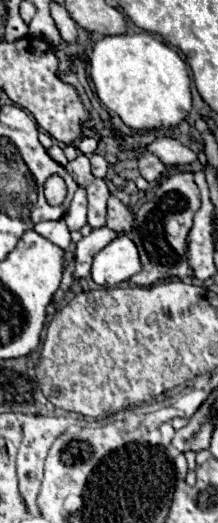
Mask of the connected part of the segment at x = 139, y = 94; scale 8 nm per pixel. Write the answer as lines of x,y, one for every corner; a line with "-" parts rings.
148,32
140,34
122,34
122,36
102,36
90,52
90,76
96,84
98,98
106,104
106,108
122,118
126,126
134,132
142,130
158,130
158,128
174,128
178,126
188,112
192,110
192,94
190,94
190,76
188,66
178,56
176,50
166,46
162,40

